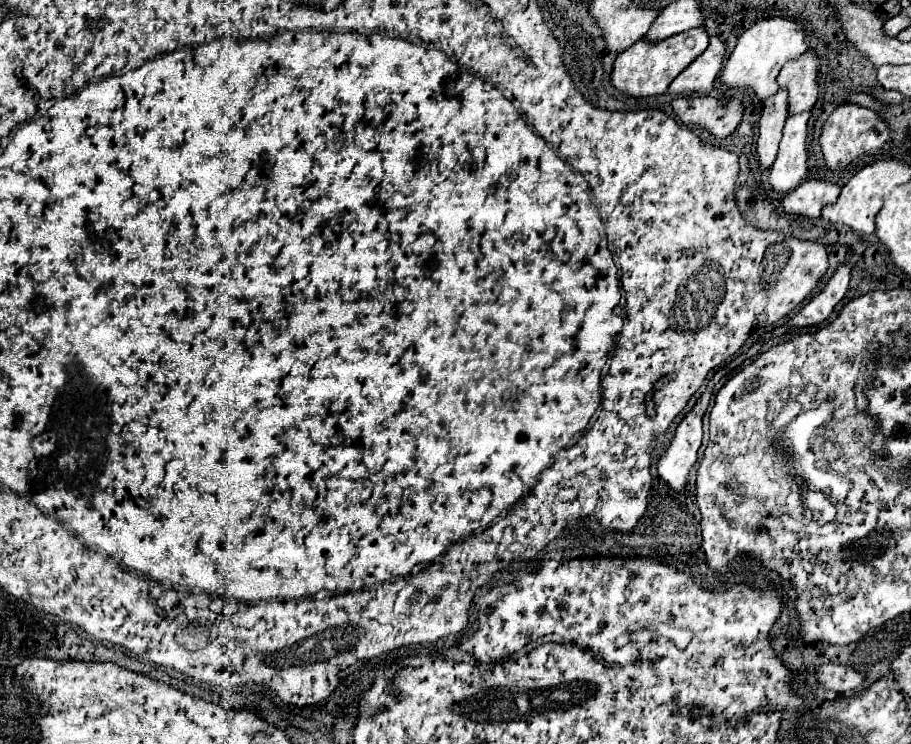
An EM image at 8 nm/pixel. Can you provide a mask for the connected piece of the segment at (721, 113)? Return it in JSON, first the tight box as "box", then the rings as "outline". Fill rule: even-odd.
{"box":[672,96,744,140],"outline":[[[712,96],[674,98],[672,108],[682,124],[686,126],[696,124],[718,140],[728,138],[738,128],[744,112],[738,98],[732,98],[730,102],[722,102]]]}

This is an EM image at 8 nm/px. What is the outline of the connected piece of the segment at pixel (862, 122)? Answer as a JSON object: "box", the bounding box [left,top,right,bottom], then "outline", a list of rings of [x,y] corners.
{"box":[820,104,890,170],"outline":[[[842,104],[824,122],[820,134],[820,148],[828,170],[844,170],[854,158],[876,152],[888,140],[890,140],[890,130],[874,110],[862,108],[858,104]]]}

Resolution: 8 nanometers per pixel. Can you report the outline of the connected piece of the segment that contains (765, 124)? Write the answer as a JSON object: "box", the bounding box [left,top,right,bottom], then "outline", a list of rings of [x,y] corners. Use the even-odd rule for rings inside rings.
{"box":[756,90,786,168],"outline":[[[778,90],[770,102],[766,102],[760,122],[758,122],[758,142],[756,142],[756,154],[764,168],[770,168],[776,160],[778,142],[782,138],[782,128],[786,122],[786,92]]]}

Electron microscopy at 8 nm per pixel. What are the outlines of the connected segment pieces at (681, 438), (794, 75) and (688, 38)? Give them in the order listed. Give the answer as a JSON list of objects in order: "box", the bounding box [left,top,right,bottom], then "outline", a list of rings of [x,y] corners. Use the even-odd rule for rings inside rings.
[{"box":[658,390,713,488],"outline":[[[706,390],[696,402],[692,412],[678,424],[674,440],[666,454],[658,462],[658,474],[670,488],[684,488],[690,478],[690,470],[696,464],[696,454],[702,444],[702,416],[706,412],[713,393]]]},{"box":[778,52,818,116],"outline":[[[804,52],[798,60],[788,62],[778,76],[778,86],[788,92],[788,116],[808,112],[818,96],[818,56]]]},{"box":[610,28,708,98],"outline":[[[692,28],[686,32],[680,32],[676,36],[666,38],[664,42],[654,42],[654,46],[650,46],[644,38],[638,40],[634,46],[630,46],[628,50],[620,52],[618,58],[614,60],[614,68],[610,74],[610,82],[612,86],[626,94],[626,96],[634,96],[634,98],[644,98],[644,96],[658,96],[664,94],[670,86],[670,82],[698,56],[706,50],[708,46],[708,34],[704,28]]]}]

